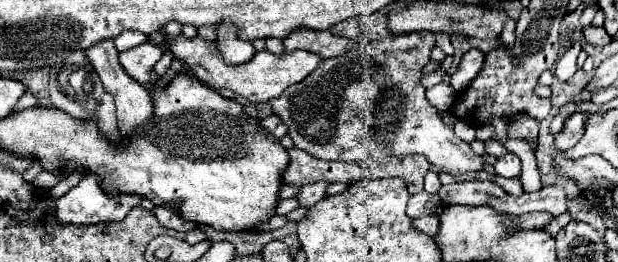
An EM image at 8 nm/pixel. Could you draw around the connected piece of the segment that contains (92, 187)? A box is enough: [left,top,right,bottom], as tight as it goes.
[56,175,142,225]

